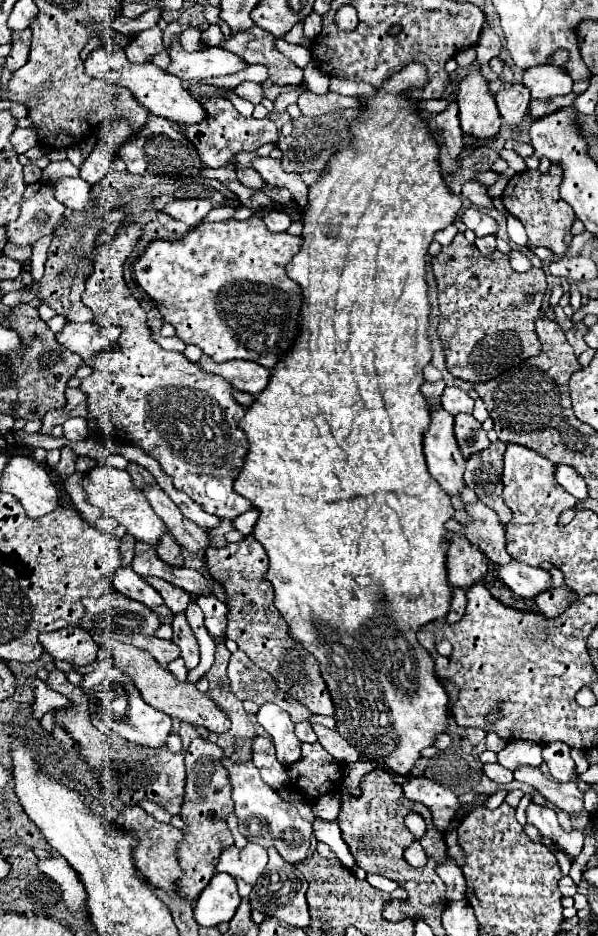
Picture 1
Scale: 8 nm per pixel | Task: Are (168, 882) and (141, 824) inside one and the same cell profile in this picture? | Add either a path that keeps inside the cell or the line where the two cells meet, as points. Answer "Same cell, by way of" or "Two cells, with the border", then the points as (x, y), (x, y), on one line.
Same cell, by way of (155, 850)

